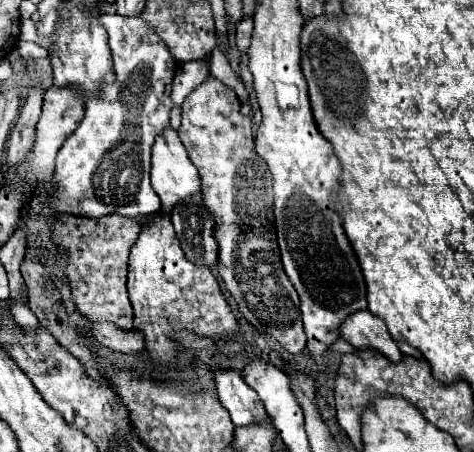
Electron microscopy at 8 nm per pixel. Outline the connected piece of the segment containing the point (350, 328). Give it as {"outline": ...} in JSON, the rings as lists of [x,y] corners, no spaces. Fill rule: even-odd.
{"outline":[[[367,309],[353,313],[349,319],[345,319],[345,323],[341,323],[341,339],[351,343],[355,349],[377,349],[393,363],[401,361],[403,357],[383,319],[375,317]]]}

